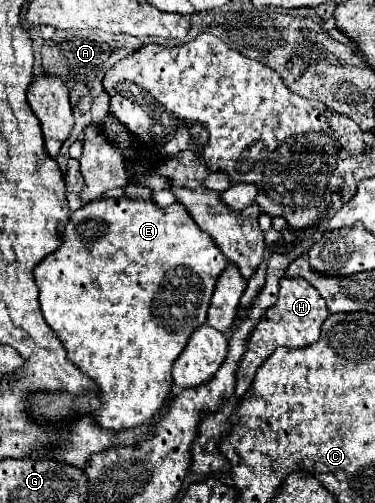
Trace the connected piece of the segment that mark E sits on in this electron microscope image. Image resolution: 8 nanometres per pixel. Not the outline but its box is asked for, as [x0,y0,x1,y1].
[27,197,227,431]

